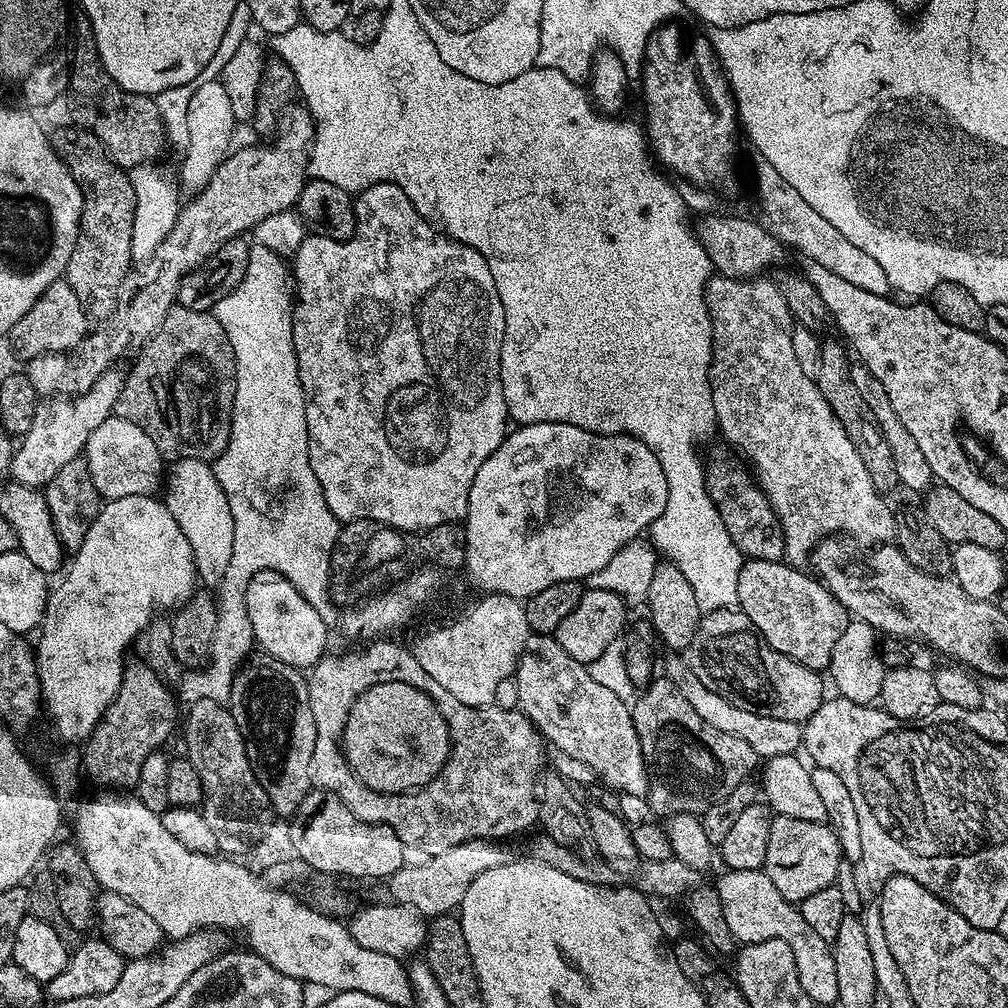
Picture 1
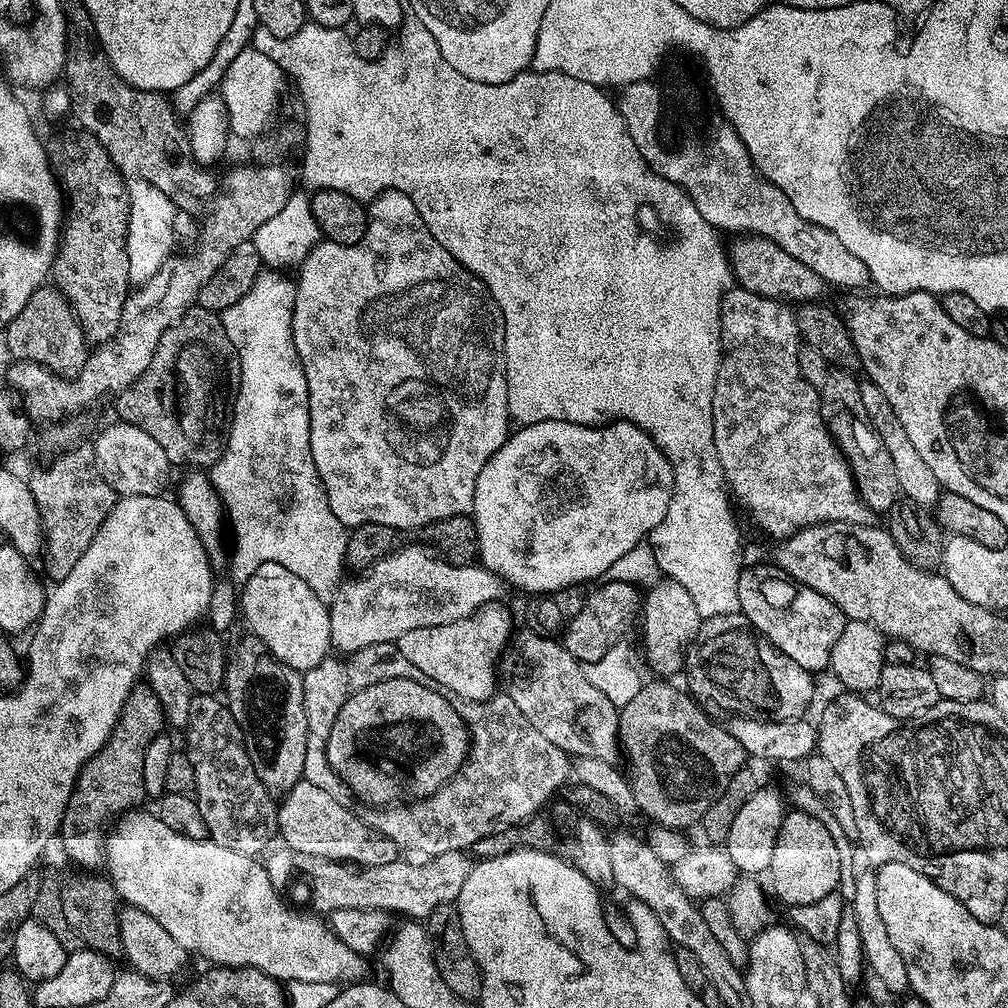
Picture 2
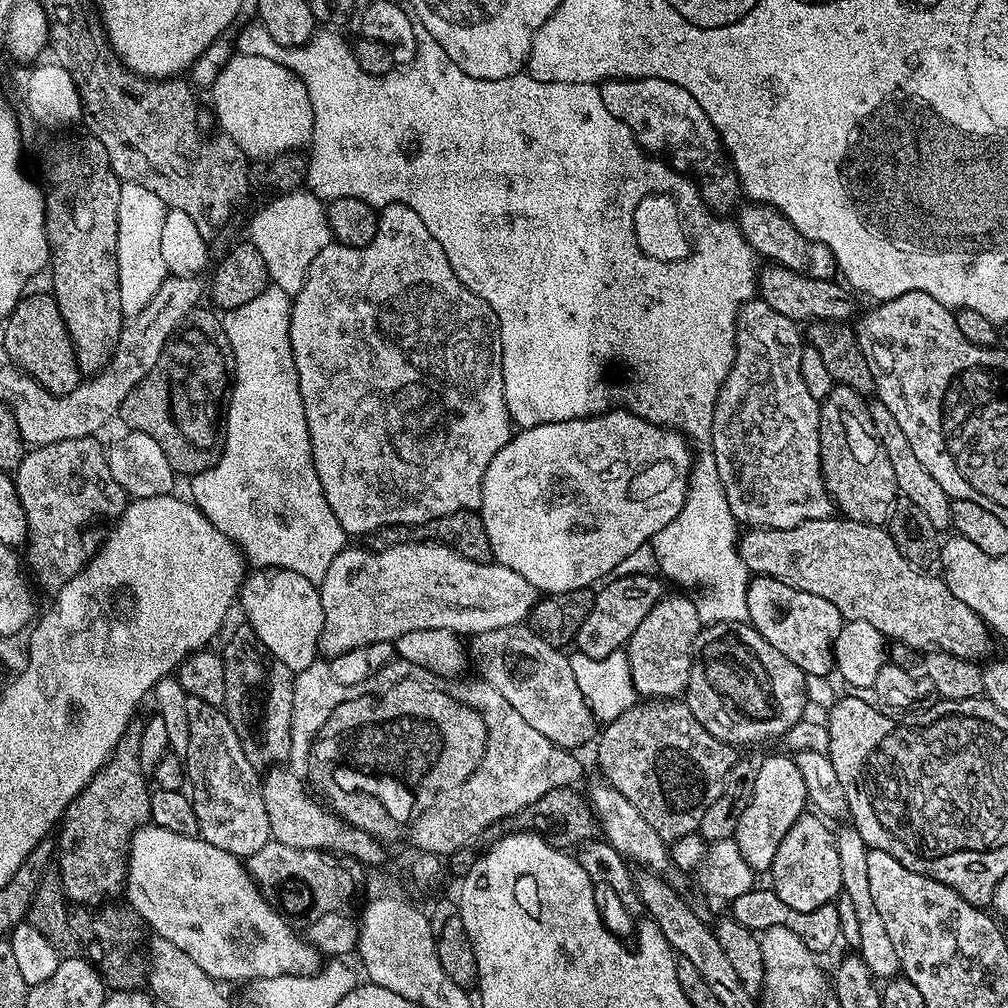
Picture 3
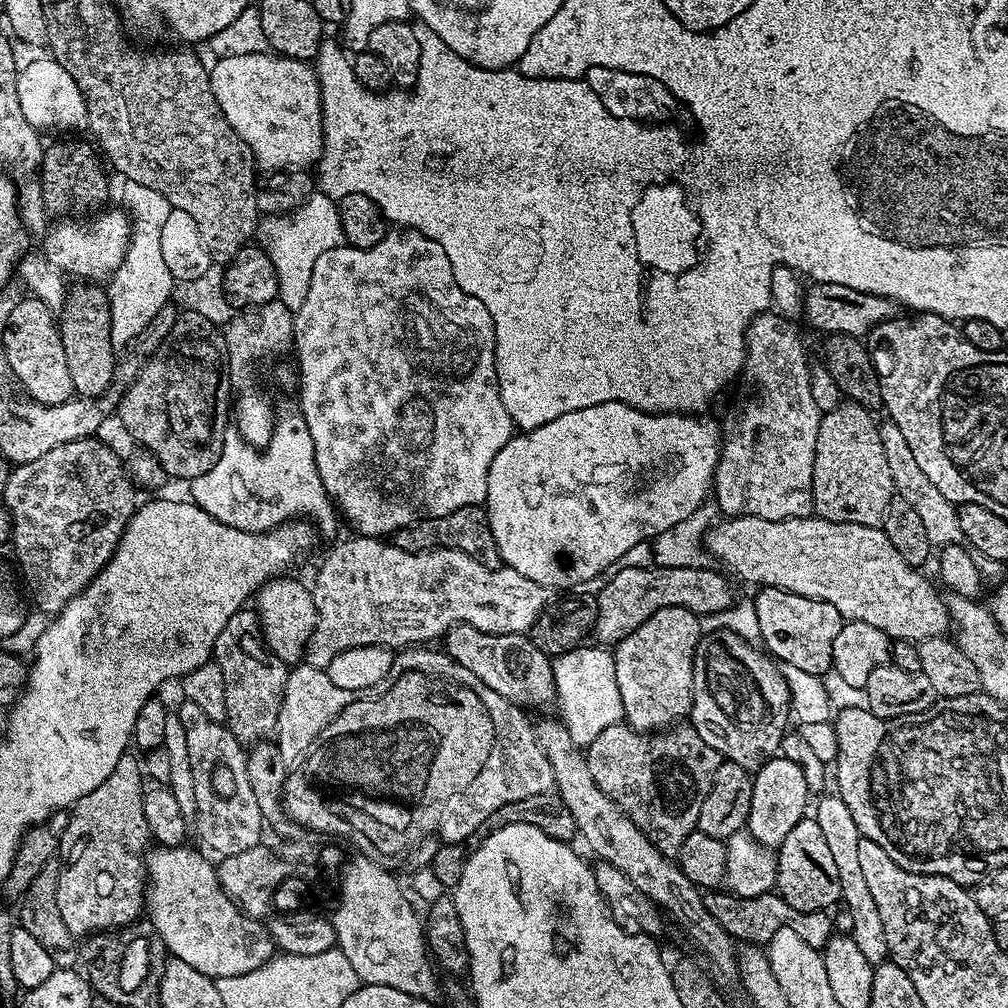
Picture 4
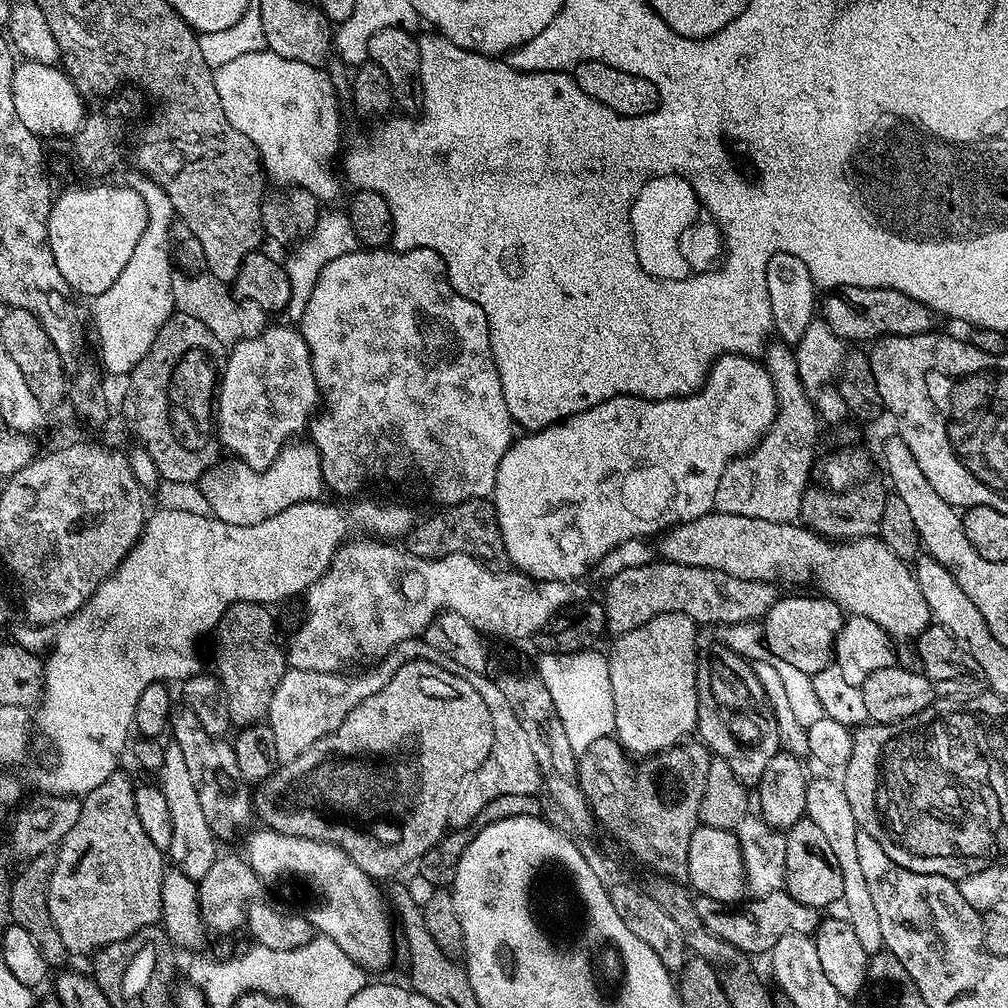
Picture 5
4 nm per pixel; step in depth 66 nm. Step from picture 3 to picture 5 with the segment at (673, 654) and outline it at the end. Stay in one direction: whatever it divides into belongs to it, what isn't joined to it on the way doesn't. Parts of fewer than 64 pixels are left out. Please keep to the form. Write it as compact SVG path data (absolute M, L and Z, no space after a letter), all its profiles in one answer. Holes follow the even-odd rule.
M658 614L638 630L619 633L612 649L607 649L610 690L614 690L614 739L629 757L647 758L675 748L697 731L696 631L696 620L686 614Z

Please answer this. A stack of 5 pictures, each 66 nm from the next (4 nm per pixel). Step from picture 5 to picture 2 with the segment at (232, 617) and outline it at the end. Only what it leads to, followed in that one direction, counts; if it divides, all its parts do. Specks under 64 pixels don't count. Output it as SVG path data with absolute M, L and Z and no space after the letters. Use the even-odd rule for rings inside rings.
M251 634L245 637L236 649L231 649L222 692L240 727L246 754L258 778L272 794L283 794L290 791L304 775L308 733L304 678L301 673L269 655L262 641Z

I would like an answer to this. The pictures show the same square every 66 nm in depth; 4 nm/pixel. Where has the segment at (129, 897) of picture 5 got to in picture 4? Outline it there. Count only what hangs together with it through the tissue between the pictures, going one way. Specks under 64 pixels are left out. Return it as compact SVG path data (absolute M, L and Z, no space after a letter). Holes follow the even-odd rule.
M126 754L118 762L118 766L114 766L114 770L110 770L110 778L106 778L106 782L102 782L102 786L90 790L90 794L86 794L77 804L73 804L68 812L68 825L60 839L60 851L58 853L58 859L61 863L58 874L58 914L62 914L62 922L66 922L66 930L70 930L70 934L74 937L87 938L98 932L110 932L114 928L124 928L127 924L135 924L137 920L141 919L142 913L145 911L146 853L150 848L150 833L146 822L146 813L142 810L145 791L146 777L142 771L141 761L137 757L135 760L132 754Z

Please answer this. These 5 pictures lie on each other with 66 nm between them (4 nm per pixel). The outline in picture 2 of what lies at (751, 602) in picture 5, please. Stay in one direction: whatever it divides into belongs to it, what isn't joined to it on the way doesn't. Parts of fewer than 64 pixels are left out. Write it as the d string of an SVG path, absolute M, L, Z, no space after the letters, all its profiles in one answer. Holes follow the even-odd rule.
M628 581L610 582L593 588L593 592L589 591L584 597L582 611L562 633L564 649L579 660L581 665L598 662L615 644L621 643L625 639L624 631L635 620L637 623L642 612L641 589Z

